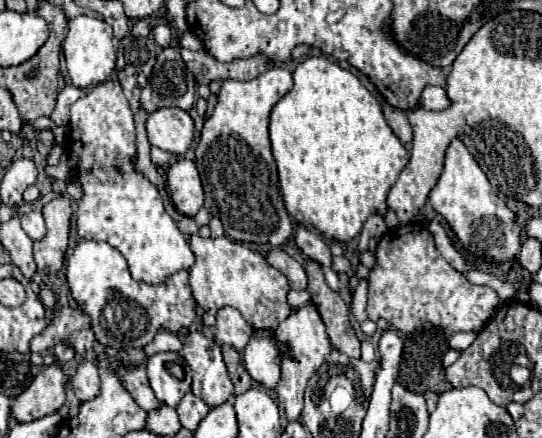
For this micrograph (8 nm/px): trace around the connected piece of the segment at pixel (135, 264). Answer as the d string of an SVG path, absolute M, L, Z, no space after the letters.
M105 81L69 111L71 149L77 151L77 181L83 189L77 201L77 235L83 239L105 241L115 247L129 263L133 279L145 283L161 283L169 275L189 269L195 255L185 235L167 215L159 189L137 171L137 147L133 111L117 81Z

